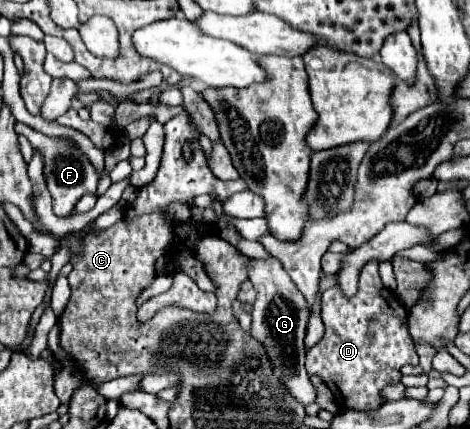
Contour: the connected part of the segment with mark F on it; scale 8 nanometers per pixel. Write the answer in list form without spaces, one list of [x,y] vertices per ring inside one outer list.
[[[16,122],[18,128],[16,132],[18,134],[24,134],[30,144],[34,146],[34,150],[42,152],[44,156],[44,174],[46,174],[46,182],[48,182],[48,188],[50,188],[50,194],[52,194],[52,204],[54,204],[54,214],[56,216],[68,216],[76,202],[84,196],[84,194],[94,194],[96,192],[96,184],[98,184],[98,174],[96,170],[92,168],[92,164],[88,162],[88,158],[74,146],[70,146],[68,140],[56,140],[56,138],[48,138],[36,130],[32,130],[30,126],[22,124],[22,122]]]

